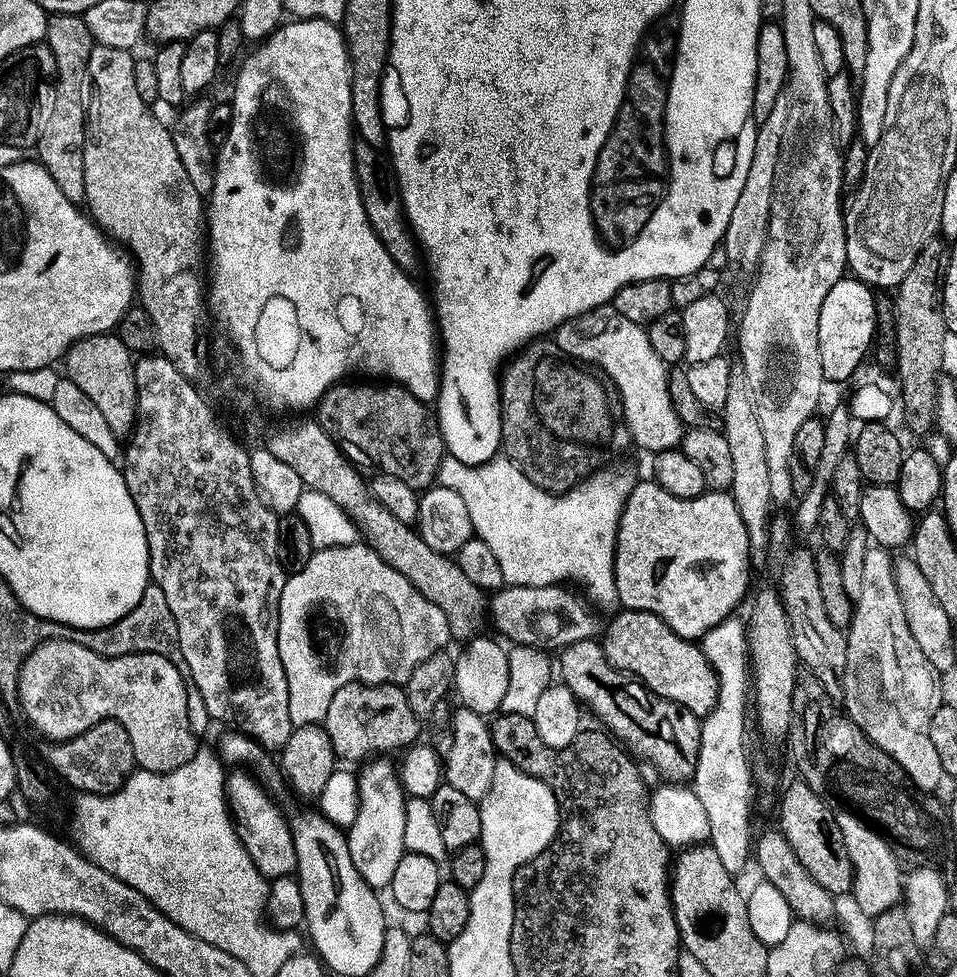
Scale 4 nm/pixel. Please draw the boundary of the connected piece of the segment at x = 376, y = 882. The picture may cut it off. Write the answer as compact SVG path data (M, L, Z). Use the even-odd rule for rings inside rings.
M388 758L369 761L359 773L360 808L355 824L348 830L351 858L364 881L377 890L391 887L398 865L407 855L405 846L408 796L397 767Z

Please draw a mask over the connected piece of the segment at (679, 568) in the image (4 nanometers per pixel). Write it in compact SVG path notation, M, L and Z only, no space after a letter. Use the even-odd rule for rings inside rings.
M655 482L649 484L637 483L632 490L632 497L628 499L628 507L624 510L624 517L620 522L621 541L630 542L631 546L624 546L617 549L616 556L616 595L619 603L630 612L649 612L658 617L662 622L666 622L666 626L670 626L670 630L674 630L674 634L678 634L683 640L691 640L693 642L703 641L704 636L710 630L717 628L721 622L729 619L733 615L732 612L744 599L749 599L748 583L752 580L752 571L754 565L751 562L751 546L750 538L747 536L747 527L743 524L742 514L735 504L735 498L724 490L708 490L704 495L694 498L693 500L679 500L674 498Z

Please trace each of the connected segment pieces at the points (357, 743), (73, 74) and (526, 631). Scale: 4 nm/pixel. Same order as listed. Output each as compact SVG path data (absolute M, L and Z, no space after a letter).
M394 682L344 686L330 702L324 721L337 757L341 761L360 763L373 759L377 754L388 754L391 749L406 750L414 746L421 739L422 724L421 717L410 708L407 691Z
M52 14L48 17L46 43L54 54L56 63L56 93L52 99L52 109L40 131L40 140L34 149L39 163L54 178L58 190L80 206L85 203L86 194L85 163L83 162L84 143L87 138L88 107L90 85L90 54L97 48L95 38L90 34L83 15L66 16Z
M564 586L505 587L491 597L493 600L488 612L492 615L492 624L506 639L513 640L513 645L547 650L549 653L553 652L552 654L583 640L596 640L598 632L596 634L596 616L591 612L593 609L587 603L582 604L579 595L576 597L568 591L572 590Z

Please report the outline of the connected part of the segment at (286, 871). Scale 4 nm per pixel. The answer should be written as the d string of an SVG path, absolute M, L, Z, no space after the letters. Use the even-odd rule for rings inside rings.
M236 770L227 777L227 803L232 818L235 821L238 838L247 854L253 859L255 866L269 882L278 879L295 877L298 872L298 850L294 846L294 834L289 817L284 817L284 812L268 797L268 792L252 776L247 776L247 771Z

